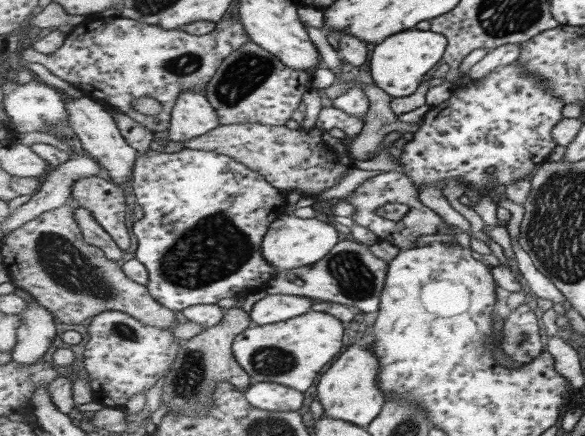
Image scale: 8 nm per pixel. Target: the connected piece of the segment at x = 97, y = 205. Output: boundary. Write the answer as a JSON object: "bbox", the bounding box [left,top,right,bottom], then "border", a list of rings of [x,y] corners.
{"bbox":[73,175,133,249],"border":[[[105,175],[81,178],[73,184],[73,198],[81,207],[92,212],[95,220],[113,237],[123,249],[133,246],[127,226],[126,190],[115,185]]]}

